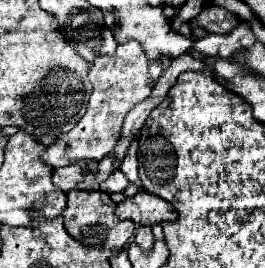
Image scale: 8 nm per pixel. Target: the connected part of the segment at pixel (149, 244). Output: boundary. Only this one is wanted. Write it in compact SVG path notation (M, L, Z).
M137 226L137 232L135 232L135 244L143 250L143 252L151 252L153 248L153 234L151 234L151 228L149 226Z

